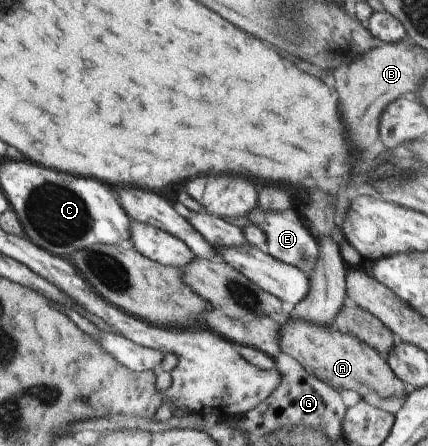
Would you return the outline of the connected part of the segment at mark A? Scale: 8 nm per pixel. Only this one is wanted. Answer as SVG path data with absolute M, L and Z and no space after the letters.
M285 318L284 322L280 323L280 332L278 332L278 348L280 348L281 352L285 355L288 355L290 358L294 359L297 364L300 364L300 366L308 372L309 375L312 375L314 378L317 378L317 380L322 380L328 387L331 387L335 390L354 390L353 397L348 398L349 400L353 400L355 398L362 399L364 396L368 396L368 394L376 394L376 396L380 396L380 398L390 398L390 396L403 396L404 394L404 385L403 381L398 380L396 376L394 376L394 373L390 370L390 367L388 366L388 363L385 361L383 357L380 356L374 348L370 348L368 344L364 344L362 340L358 340L356 336L350 336L348 332L338 332L337 328L333 325L331 326L320 326L320 324L314 324L314 322L304 322L304 320L294 320L294 318Z

